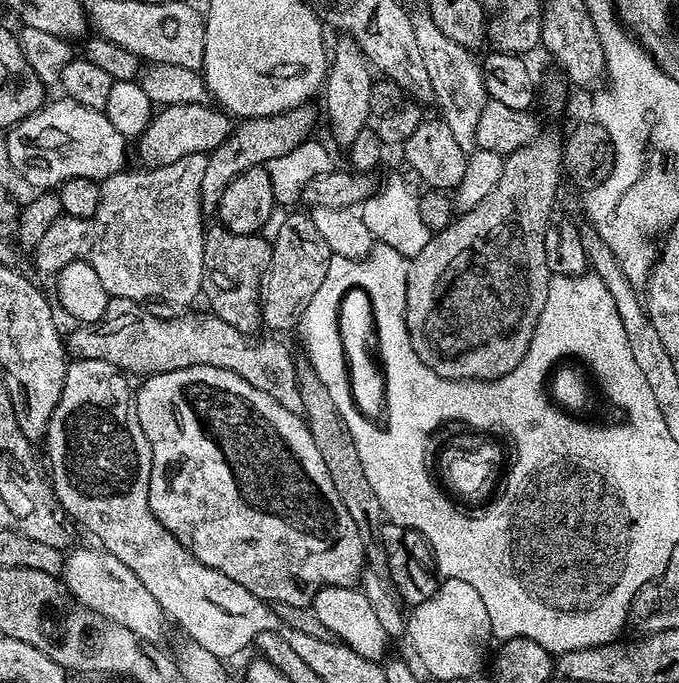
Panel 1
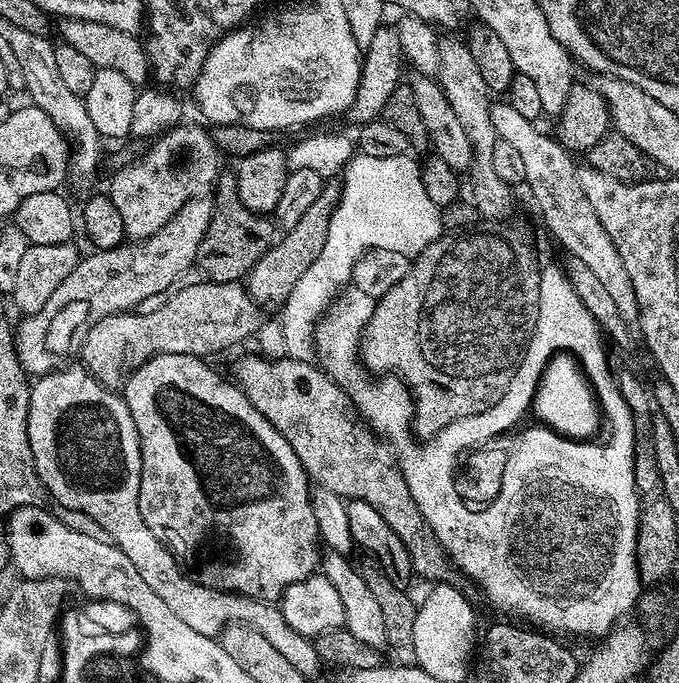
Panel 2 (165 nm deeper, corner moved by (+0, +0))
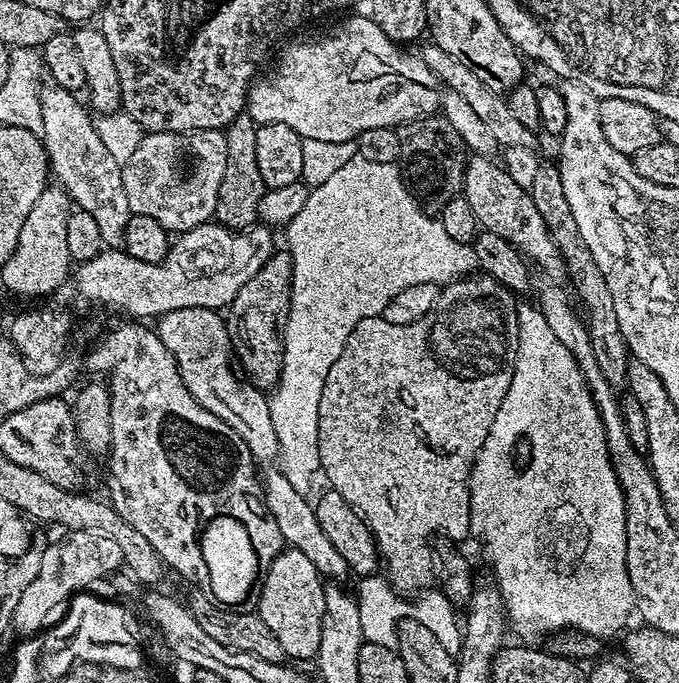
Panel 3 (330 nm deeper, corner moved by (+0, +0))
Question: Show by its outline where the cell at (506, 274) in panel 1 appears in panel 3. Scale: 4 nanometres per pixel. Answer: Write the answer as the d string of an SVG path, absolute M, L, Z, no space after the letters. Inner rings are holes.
M464 274L443 285L439 289L434 306L427 312L409 319L404 324L395 324L392 320L384 320L383 315L371 316L360 320L358 326L346 338L346 346L342 346L342 354L330 366L330 374L326 374L326 382L322 386L322 399L318 401L318 458L323 479L328 479L327 487L333 492L342 494L346 502L360 514L376 539L376 549L380 552L382 572L388 583L400 594L416 594L427 589L433 582L434 556L428 539L435 532L441 532L452 540L464 540L472 532L472 507L470 506L470 490L468 479L472 473L472 464L476 455L486 442L486 434L490 434L490 426L502 406L502 398L506 398L506 390L510 388L509 376L511 357L515 348L515 317L512 312L511 290L485 274Z

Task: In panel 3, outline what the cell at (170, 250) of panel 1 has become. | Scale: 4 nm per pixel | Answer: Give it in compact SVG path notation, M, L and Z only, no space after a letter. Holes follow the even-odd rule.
M211 128L201 132L149 132L142 139L138 150L130 154L130 158L122 165L122 182L126 186L126 199L130 202L130 210L138 216L149 216L154 222L161 224L170 234L179 234L190 230L194 226L205 223L216 215L216 203L218 202L218 186L222 186L222 174L226 170L226 138L223 131Z

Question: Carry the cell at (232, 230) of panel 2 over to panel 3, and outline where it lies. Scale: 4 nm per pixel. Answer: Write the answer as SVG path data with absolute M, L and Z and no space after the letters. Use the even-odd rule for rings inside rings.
M242 114L223 129L226 138L226 170L222 174L222 186L218 186L214 220L224 228L243 230L257 223L258 202L266 190L262 174L258 170L258 154L254 151L258 139L257 127L256 121L251 116Z

